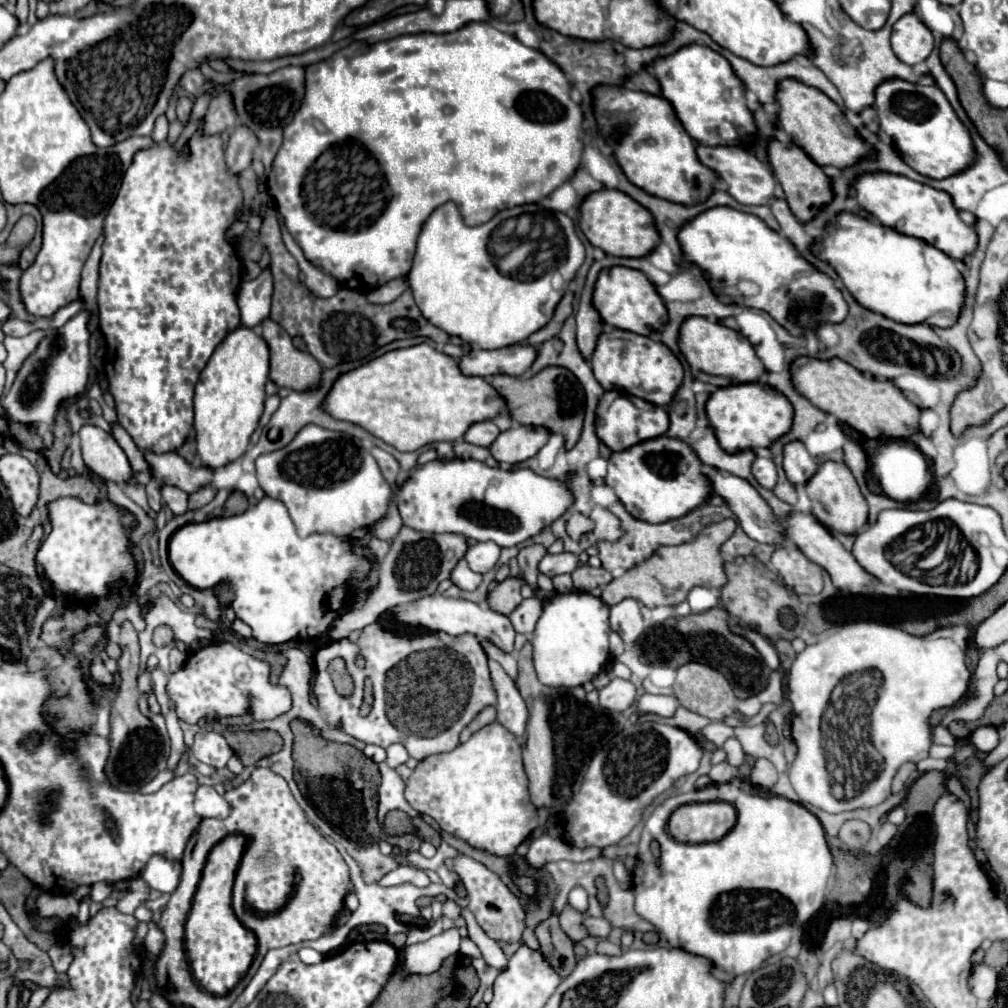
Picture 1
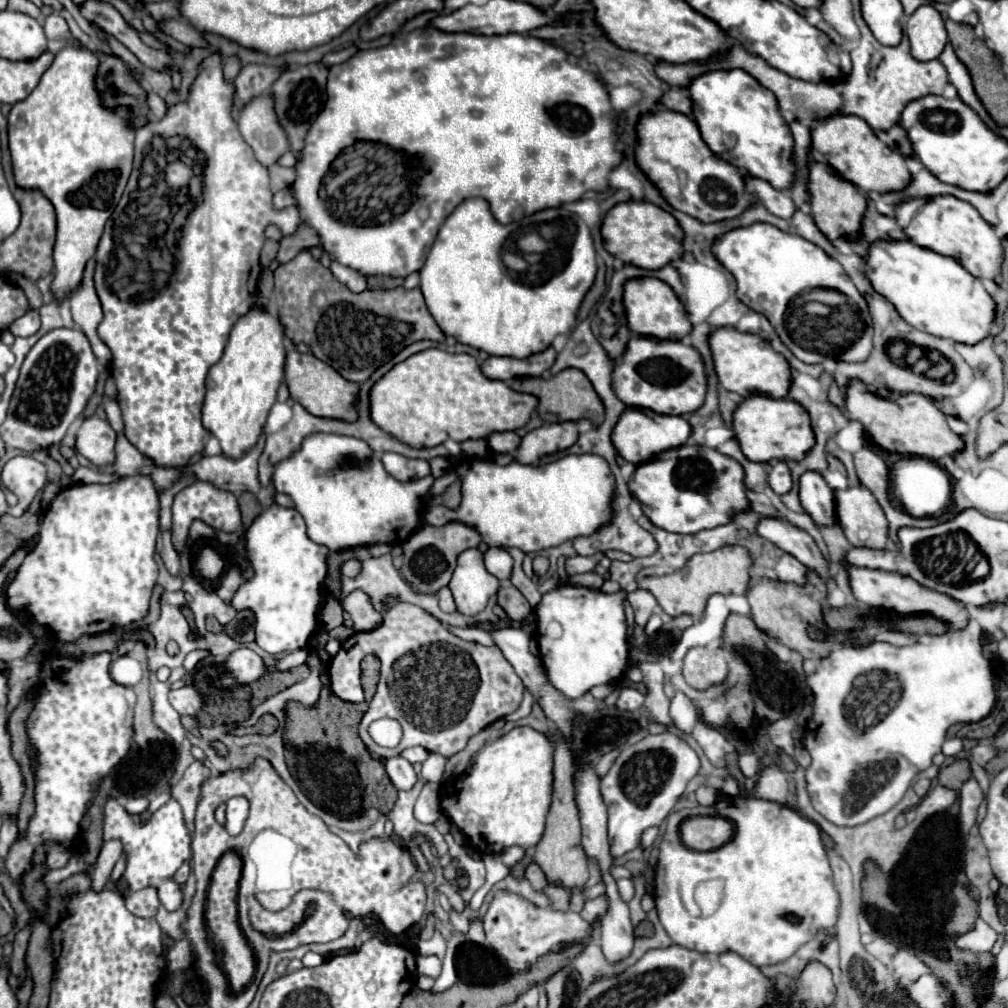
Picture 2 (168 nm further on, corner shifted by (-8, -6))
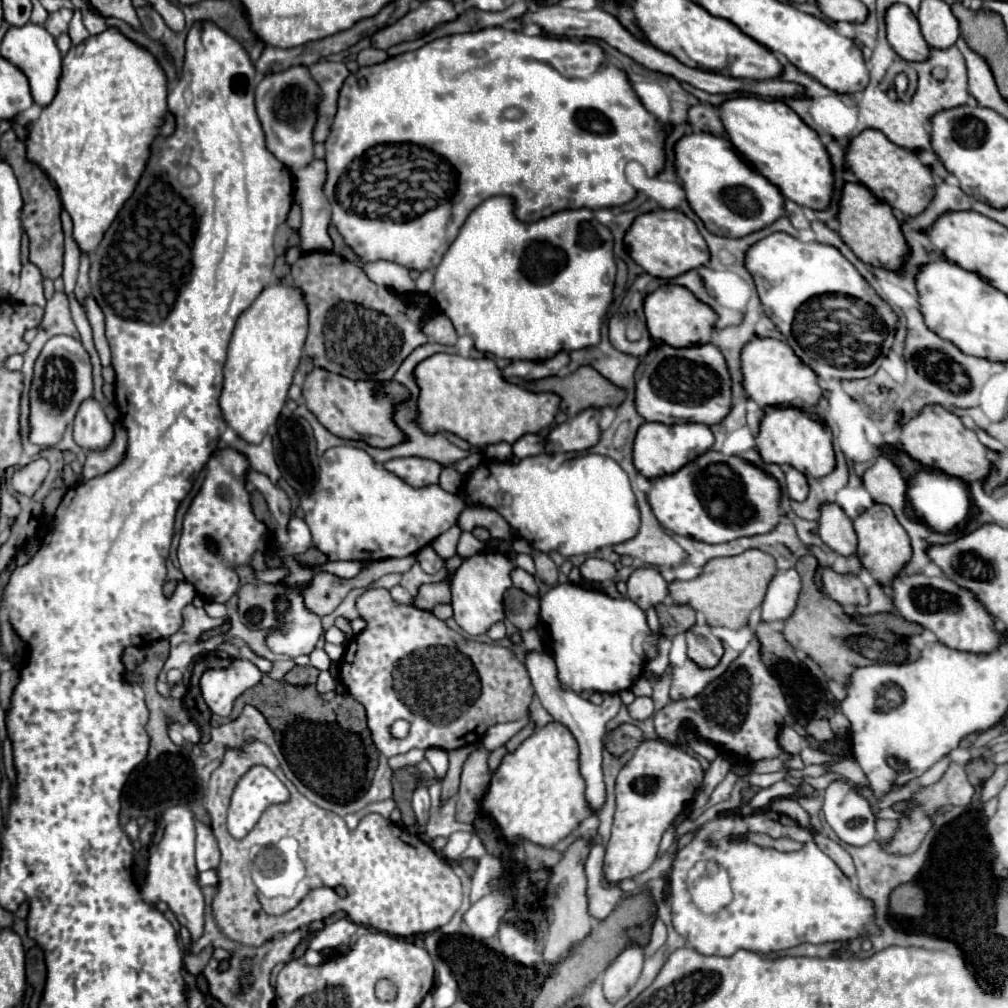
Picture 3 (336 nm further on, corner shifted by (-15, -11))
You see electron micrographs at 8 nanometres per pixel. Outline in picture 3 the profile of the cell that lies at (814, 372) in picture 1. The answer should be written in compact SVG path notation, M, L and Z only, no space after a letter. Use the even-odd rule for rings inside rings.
M933 404L925 406L915 418L909 420L909 426L917 426L917 432L901 434L899 444L901 450L907 452L913 460L921 462L927 468L935 468L941 472L947 472L949 476L961 478L961 480L983 480L989 474L989 460L985 456L985 446L977 440L975 432L967 430L961 420L947 412L943 406Z

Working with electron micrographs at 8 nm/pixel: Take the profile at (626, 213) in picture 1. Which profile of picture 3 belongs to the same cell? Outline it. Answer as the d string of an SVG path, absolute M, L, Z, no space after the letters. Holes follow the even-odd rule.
M653 210L641 214L633 220L631 228L625 234L625 244L629 256L651 276L671 280L691 268L707 264L707 244L699 234L695 222L681 214L679 210Z

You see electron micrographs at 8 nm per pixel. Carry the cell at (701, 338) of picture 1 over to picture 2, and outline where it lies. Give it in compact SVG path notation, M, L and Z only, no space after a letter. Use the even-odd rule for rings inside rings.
M722 327L712 331L710 349L714 355L716 375L724 389L734 391L742 397L752 397L752 395L766 395L774 399L788 397L788 389L792 385L790 365L786 357L774 351L766 339L752 333L740 333L738 329L732 327Z

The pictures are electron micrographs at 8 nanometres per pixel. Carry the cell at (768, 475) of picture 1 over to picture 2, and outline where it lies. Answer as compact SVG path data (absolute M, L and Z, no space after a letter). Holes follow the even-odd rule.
M778 461L772 471L770 471L770 477L768 477L768 483L772 487L774 493L778 495L784 495L792 489L792 475L790 475L790 469L784 461Z

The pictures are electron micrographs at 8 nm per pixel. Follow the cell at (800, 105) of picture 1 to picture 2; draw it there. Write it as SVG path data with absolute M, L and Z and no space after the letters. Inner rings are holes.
M834 115L834 117L820 121L812 129L812 145L816 151L826 155L828 163L844 179L864 189L866 193L868 191L876 191L876 193L900 191L900 187L906 187L908 179L912 179L906 167L906 159L898 151L882 143L876 137L876 133L868 127L868 123L864 123L864 119L856 115Z

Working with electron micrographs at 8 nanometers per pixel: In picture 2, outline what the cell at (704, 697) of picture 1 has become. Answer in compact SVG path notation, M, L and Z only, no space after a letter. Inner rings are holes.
M692 647L684 657L684 679L696 689L722 683L728 675L724 647Z

